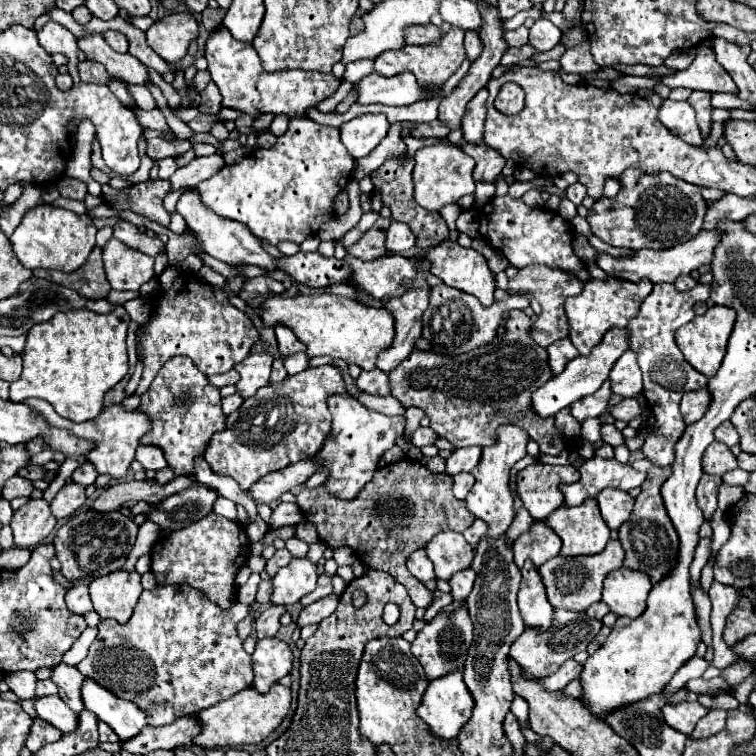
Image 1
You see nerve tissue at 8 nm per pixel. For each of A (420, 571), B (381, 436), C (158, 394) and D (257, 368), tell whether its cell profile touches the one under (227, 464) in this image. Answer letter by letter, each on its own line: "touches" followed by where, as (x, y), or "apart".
A: apart
B: touches (329, 420)
C: touches (215, 433)
D: touches (256, 391)

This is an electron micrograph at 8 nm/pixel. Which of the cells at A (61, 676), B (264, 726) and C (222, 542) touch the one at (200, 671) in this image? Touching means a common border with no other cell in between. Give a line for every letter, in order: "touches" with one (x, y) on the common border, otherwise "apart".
A: touches (80, 672)
B: touches (221, 699)
C: touches (200, 591)

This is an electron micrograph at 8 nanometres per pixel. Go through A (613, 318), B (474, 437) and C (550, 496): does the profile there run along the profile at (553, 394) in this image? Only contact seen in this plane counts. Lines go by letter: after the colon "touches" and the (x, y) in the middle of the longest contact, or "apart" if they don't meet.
A: touches (601, 339)
B: touches (530, 401)
C: apart

